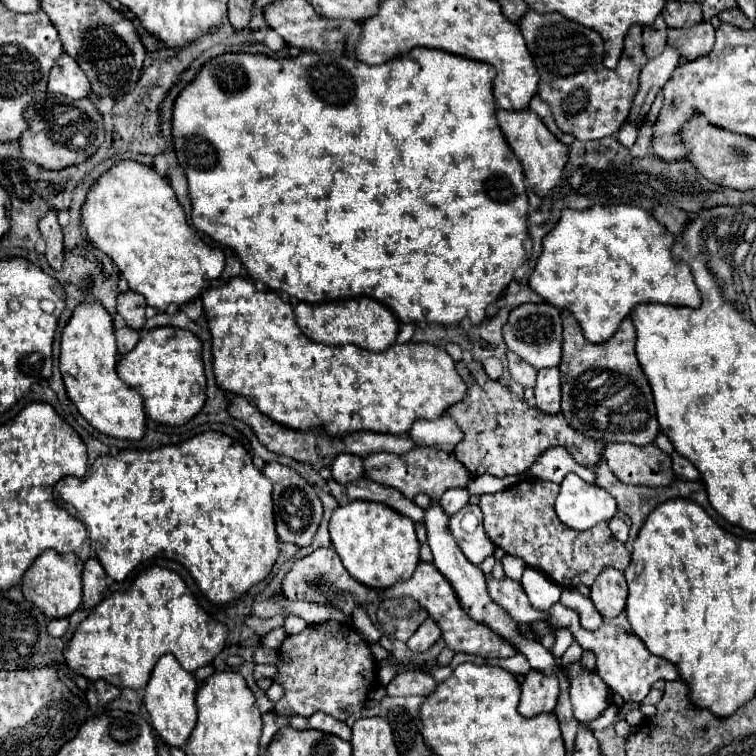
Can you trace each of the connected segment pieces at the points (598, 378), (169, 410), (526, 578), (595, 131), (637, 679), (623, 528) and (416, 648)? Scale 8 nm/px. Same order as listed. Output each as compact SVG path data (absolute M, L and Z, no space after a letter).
M562 312L562 326L564 326L564 342L562 342L562 362L560 362L560 382L562 382L562 414L568 420L568 424L582 432L588 438L600 440L600 442L634 442L634 444L650 444L654 442L660 426L656 422L656 410L652 392L648 386L648 380L638 364L638 358L634 354L634 342L636 332L628 318L622 320L616 334L602 342L602 344L590 344L582 332L580 326L574 322L574 316L570 312Z
M172 326L154 328L140 338L132 352L118 360L116 374L132 390L138 390L144 400L144 412L150 420L180 426L196 416L206 400L206 378L200 350L202 344L190 330Z
M526 568L520 582L532 608L538 612L548 612L558 602L562 592L562 588L554 580L550 580L536 568Z
M528 10L518 28L526 40L530 56L540 72L538 96L552 110L556 126L576 140L594 140L616 136L618 128L626 122L632 100L640 88L640 70L648 62L642 46L626 44L620 62L614 70L604 68L596 56L602 52L602 38L596 30L564 18L558 12L538 14Z
M560 602L556 604L556 608L552 608L552 612L548 612L546 622L554 628L568 628L574 634L574 640L584 650L592 650L596 656L598 676L608 684L608 688L612 692L620 692L620 696L626 702L630 702L630 700L640 702L650 692L650 688L656 680L680 680L676 664L672 664L660 656L654 656L652 652L648 652L648 648L644 646L644 642L638 636L628 634L614 624L602 624L600 630L594 630L594 632L584 630L580 626L580 616L576 614L576 610L566 608Z
M614 516L614 518L608 522L608 526L610 526L612 534L614 534L622 544L626 544L626 540L628 540L628 526L626 526L624 518L622 518L622 516Z
M432 618L424 620L418 630L410 636L410 640L406 642L406 646L412 650L412 652L426 652L436 640L440 638L440 630L436 628L436 622Z

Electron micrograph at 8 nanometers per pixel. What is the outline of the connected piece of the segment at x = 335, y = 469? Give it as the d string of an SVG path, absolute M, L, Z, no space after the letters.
M346 452L336 454L328 468L332 472L332 478L338 480L340 484L346 484L348 480L354 480L356 476L362 476L362 472L364 472L362 464L360 464L360 456L346 454Z

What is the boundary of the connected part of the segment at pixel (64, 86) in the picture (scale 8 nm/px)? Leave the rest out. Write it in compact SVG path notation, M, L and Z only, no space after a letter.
M62 54L56 62L56 66L52 66L52 70L50 70L48 92L62 94L70 100L80 100L80 98L88 96L88 90L90 90L88 78L84 76L84 72L76 64L76 60L72 60L72 56L68 56L68 54Z

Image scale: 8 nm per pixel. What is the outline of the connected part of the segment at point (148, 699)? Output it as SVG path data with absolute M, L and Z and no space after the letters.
M164 654L156 662L152 676L144 688L144 708L148 710L150 722L156 730L156 734L164 740L164 744L182 748L184 742L188 740L188 736L196 724L196 706L194 706L196 688L198 688L198 684L194 680L194 676L190 672L186 672L172 654Z

